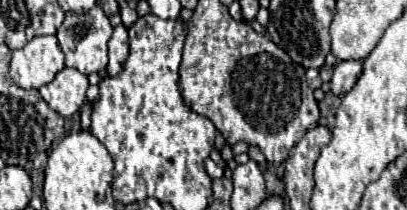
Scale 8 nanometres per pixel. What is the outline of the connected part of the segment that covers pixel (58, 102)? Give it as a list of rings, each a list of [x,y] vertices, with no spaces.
[[[61,69],[55,79],[39,89],[47,105],[57,111],[61,117],[71,117],[85,103],[85,91],[89,87],[87,75],[81,75],[77,69]]]

